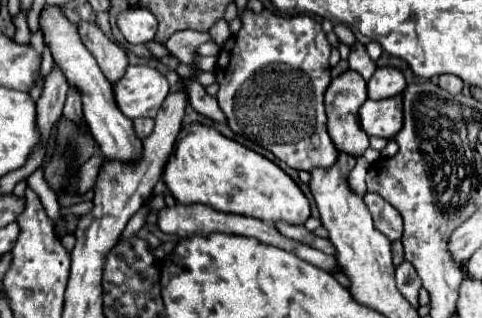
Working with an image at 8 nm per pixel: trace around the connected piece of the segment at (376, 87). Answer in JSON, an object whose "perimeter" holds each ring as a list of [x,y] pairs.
{"perimeter":[[[378,67],[368,81],[370,99],[386,99],[400,95],[406,89],[406,79],[398,67]]]}

